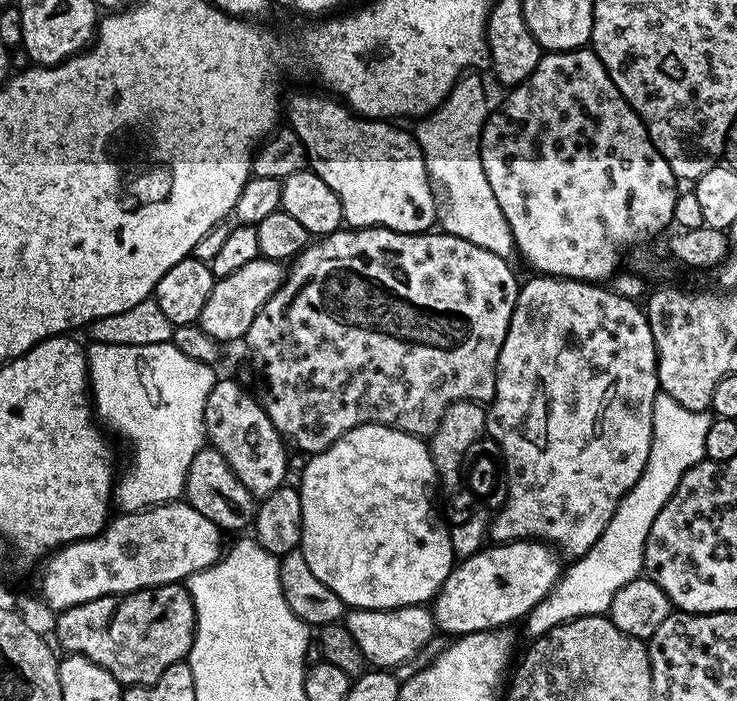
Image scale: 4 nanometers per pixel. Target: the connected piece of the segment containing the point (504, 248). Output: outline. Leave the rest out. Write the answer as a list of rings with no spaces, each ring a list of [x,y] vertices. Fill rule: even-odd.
[[[468,72],[461,76],[444,103],[417,123],[414,135],[423,152],[428,176],[433,183],[443,186],[447,196],[446,203],[443,201],[437,209],[437,223],[441,231],[508,260],[515,253],[513,235],[482,168],[481,132],[490,115],[490,107],[484,84],[476,74]]]

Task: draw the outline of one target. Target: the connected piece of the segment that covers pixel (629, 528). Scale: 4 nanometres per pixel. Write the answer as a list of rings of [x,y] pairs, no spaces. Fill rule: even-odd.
[[[657,395],[650,458],[646,462],[646,470],[642,470],[642,478],[638,478],[634,487],[620,499],[620,505],[614,510],[614,518],[610,518],[606,530],[602,530],[602,538],[590,546],[586,555],[573,559],[569,563],[572,565],[563,569],[548,596],[528,613],[526,625],[529,637],[544,636],[560,624],[576,620],[579,616],[607,613],[614,594],[618,594],[626,582],[641,575],[650,526],[654,526],[654,518],[658,518],[662,506],[666,506],[680,479],[705,459],[706,434],[712,422],[713,417],[708,412],[686,410],[686,406],[678,406],[674,398]]]

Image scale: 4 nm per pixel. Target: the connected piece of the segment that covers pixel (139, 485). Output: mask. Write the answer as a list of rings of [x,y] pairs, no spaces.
[[[92,342],[87,345],[86,355],[88,357],[88,383],[90,385],[90,400],[91,403],[94,405],[94,412],[95,415],[98,417],[99,423],[103,425],[105,429],[113,428],[114,431],[121,432],[121,434],[124,435],[126,439],[132,440],[132,465],[130,465],[129,468],[125,470],[124,477],[122,477],[121,480],[119,477],[119,479],[115,481],[114,484],[115,503],[117,505],[120,503],[122,506],[121,509],[123,509],[124,512],[139,512],[149,506],[155,506],[158,504],[170,504],[179,501],[184,494],[184,483],[186,482],[186,474],[190,470],[190,462],[194,462],[194,454],[198,454],[198,450],[200,448],[205,447],[206,444],[206,433],[204,430],[204,411],[206,410],[206,398],[210,394],[210,390],[212,389],[213,384],[215,384],[218,379],[217,373],[216,374],[212,373],[214,371],[211,367],[209,367],[209,365],[203,364],[200,361],[195,361],[194,358],[186,357],[186,355],[182,354],[181,350],[176,349],[171,342],[160,345],[106,345]]]

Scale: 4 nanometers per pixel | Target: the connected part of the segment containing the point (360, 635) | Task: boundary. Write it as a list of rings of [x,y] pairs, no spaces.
[[[418,604],[405,608],[354,608],[347,613],[346,623],[369,665],[376,670],[396,670],[399,664],[414,659],[431,642],[432,632],[437,631],[431,611]]]

